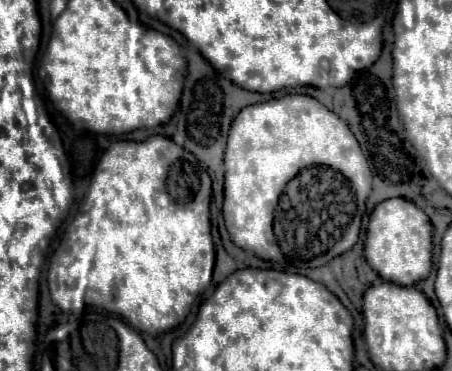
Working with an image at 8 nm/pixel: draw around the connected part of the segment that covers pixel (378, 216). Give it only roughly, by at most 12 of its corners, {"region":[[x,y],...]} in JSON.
{"region":[[405,198],[375,206],[369,266],[413,286],[433,266],[429,216]]}

